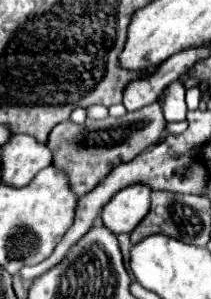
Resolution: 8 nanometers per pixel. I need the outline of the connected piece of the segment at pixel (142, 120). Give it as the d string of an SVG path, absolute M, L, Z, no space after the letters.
M152 103L142 107L140 111L126 113L120 119L114 117L106 117L102 121L86 119L86 125L74 125L72 121L64 121L52 129L48 147L52 147L54 167L68 171L72 191L76 191L78 197L82 197L90 193L98 183L102 183L116 165L126 163L144 149L156 145L164 127L166 121L164 115L160 113L160 103Z

